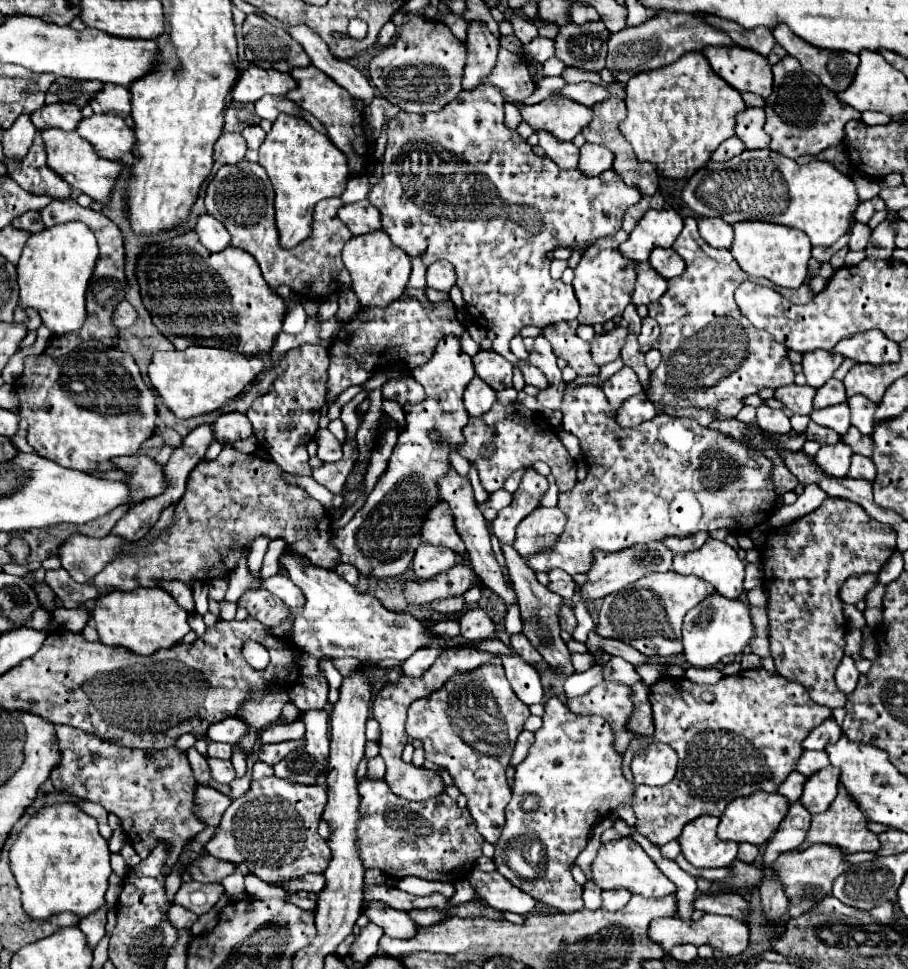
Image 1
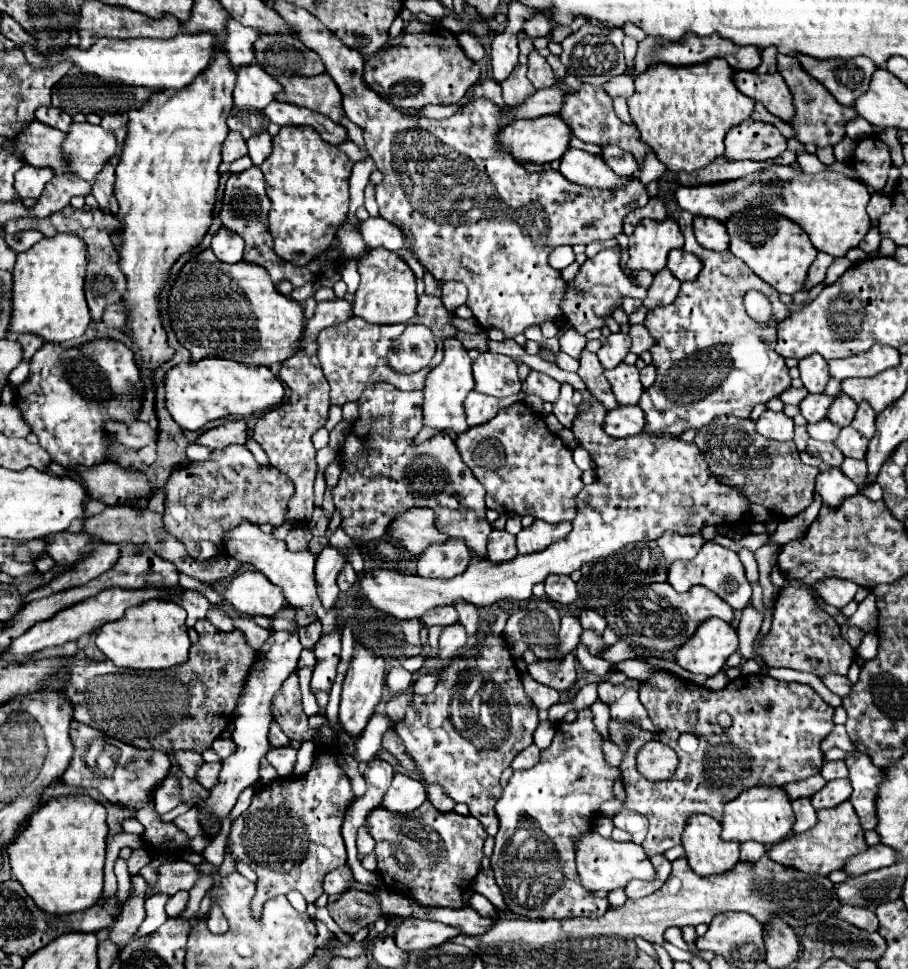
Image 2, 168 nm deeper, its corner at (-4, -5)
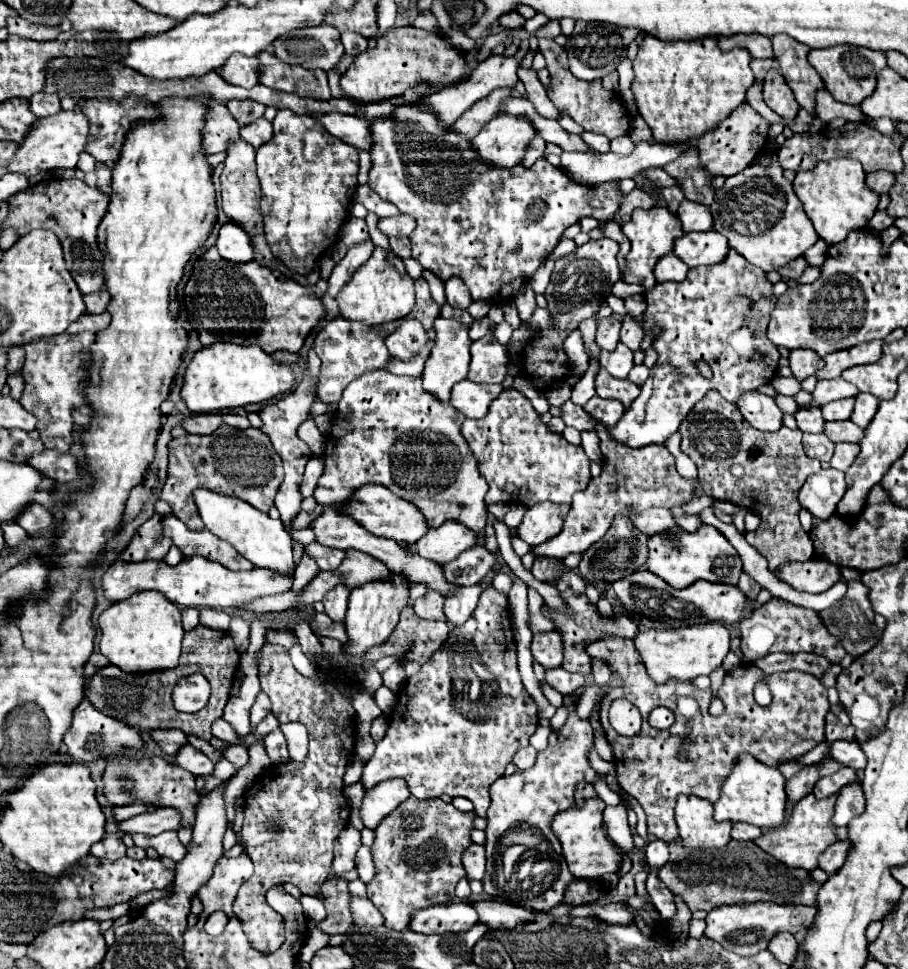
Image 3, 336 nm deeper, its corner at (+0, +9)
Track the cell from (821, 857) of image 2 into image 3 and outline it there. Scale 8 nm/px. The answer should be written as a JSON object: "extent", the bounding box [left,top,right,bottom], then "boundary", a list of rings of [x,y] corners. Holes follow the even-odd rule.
{"extent":[754,794,836,870],"boundary":[[[808,794],[806,798],[802,798],[794,804],[792,814],[786,820],[786,824],[766,830],[760,838],[754,840],[754,844],[790,868],[814,870],[818,866],[818,856],[830,844],[836,842],[836,826],[830,822],[830,818],[834,814],[834,802],[836,802],[836,796],[816,800],[816,796]]]}

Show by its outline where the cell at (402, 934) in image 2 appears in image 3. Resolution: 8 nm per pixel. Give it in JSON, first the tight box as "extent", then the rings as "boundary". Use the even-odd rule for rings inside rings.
{"extent":[410,902,478,934],"boundary":[[[454,902],[436,908],[416,912],[410,922],[414,932],[422,934],[446,934],[446,932],[468,932],[478,922],[478,912],[472,902]]]}

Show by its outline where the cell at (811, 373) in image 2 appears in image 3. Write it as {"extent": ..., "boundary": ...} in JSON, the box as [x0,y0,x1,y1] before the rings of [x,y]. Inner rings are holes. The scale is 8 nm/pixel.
{"extent":[788,350,824,380],"boundary":[[[792,350],[790,352],[790,356],[788,356],[788,360],[790,360],[790,370],[792,370],[792,376],[796,378],[796,380],[806,380],[808,376],[814,376],[822,366],[824,366],[824,362],[822,362],[822,358],[816,354],[816,352],[812,352],[812,350]]]}

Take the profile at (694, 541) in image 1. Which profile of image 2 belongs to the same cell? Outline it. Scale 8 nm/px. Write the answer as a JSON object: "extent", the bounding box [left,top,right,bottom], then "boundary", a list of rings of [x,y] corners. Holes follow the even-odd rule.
{"extent":[656,532,704,562],"boundary":[[[668,532],[668,534],[660,536],[656,542],[662,548],[668,562],[674,562],[674,560],[692,560],[698,554],[698,550],[702,548],[704,538],[702,536],[682,536],[682,534]]]}

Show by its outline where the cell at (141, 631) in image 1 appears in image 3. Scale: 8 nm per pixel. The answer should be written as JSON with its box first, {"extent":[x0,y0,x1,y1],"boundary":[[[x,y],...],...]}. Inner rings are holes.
{"extent":[98,592,184,674],"boundary":[[[136,592],[128,600],[114,602],[100,614],[98,626],[102,630],[100,652],[110,664],[122,668],[126,674],[144,674],[154,670],[162,672],[178,666],[184,638],[180,608],[170,600],[164,600],[160,592]]]}

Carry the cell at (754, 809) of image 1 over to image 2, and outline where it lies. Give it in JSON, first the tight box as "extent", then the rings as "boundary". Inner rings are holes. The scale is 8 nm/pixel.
{"extent":[722,786,794,846],"boundary":[[[762,786],[746,790],[744,794],[736,796],[732,802],[726,804],[722,820],[722,840],[736,840],[736,842],[754,840],[772,846],[792,832],[792,824],[794,824],[794,812],[790,806],[790,798],[784,794],[784,790]]]}

